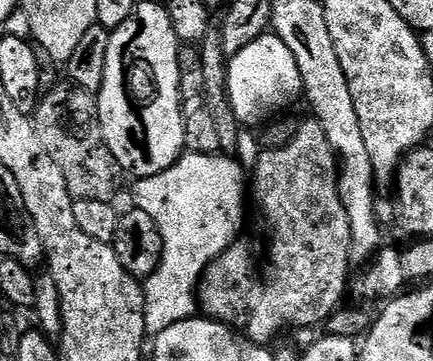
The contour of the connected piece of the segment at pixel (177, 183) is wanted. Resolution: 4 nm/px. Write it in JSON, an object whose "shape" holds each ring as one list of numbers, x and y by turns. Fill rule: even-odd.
{"shape":[[190,150,168,171,141,177,135,184,138,185,134,188,133,207,144,210,144,214,148,214,152,222,156,222,164,242,160,266,144,280,146,331,151,337,156,337,168,330,168,326,176,326,176,322,184,322,195,315,196,293,206,267,235,243,237,236,234,235,242,220,242,168,226,156,205,156,202,152]]}

